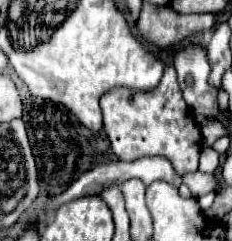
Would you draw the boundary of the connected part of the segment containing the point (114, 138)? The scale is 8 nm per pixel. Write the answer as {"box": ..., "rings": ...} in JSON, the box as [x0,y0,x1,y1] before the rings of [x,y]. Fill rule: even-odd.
{"box":[100,65,202,175],"rings":[[[166,65],[162,81],[150,93],[130,93],[130,89],[110,89],[100,101],[104,131],[110,147],[122,161],[134,161],[146,155],[162,155],[170,159],[178,175],[198,169],[198,155],[202,147],[202,133],[194,115],[190,113],[182,91],[174,77],[174,67]]]}

